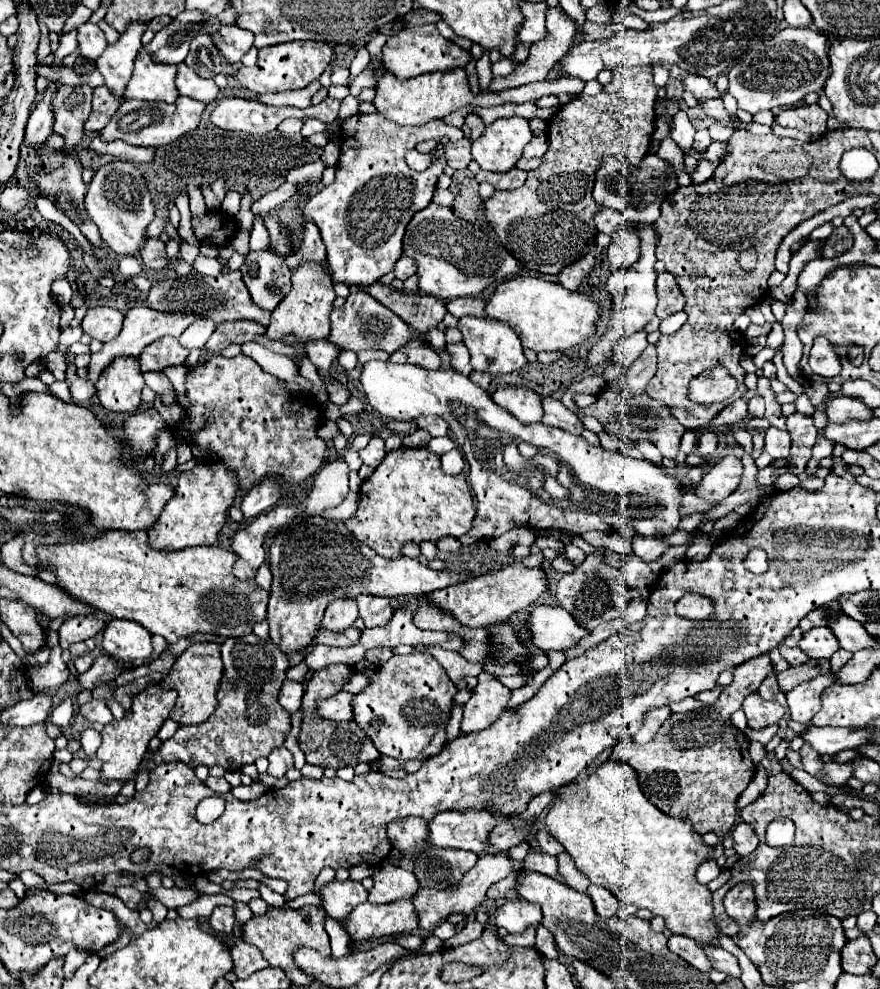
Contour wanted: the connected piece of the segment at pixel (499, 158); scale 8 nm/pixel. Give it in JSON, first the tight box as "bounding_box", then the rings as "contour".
{"bounding_box":[472,117,532,171],"contour":[[[522,117],[496,119],[486,125],[480,139],[472,143],[474,161],[486,171],[510,171],[522,157],[524,145],[532,139],[530,125]]]}

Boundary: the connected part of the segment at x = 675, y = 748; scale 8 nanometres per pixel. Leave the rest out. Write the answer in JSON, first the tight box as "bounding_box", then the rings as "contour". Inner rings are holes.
{"bounding_box":[612,655,774,837],"contour":[[[768,655],[744,661],[734,669],[734,681],[724,687],[712,707],[700,713],[674,713],[658,729],[658,737],[646,745],[618,743],[612,749],[612,759],[632,765],[646,797],[664,813],[688,817],[696,833],[714,831],[724,837],[736,823],[736,799],[754,777],[754,763],[748,755],[748,739],[730,723],[730,715],[742,707],[742,701],[774,673]]]}

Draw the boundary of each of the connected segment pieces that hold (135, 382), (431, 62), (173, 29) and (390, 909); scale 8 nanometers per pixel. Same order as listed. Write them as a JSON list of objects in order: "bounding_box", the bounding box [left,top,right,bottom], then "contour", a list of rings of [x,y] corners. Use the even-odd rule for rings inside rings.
[{"bounding_box":[96,357,144,413],"contour":[[[116,357],[96,381],[96,391],[102,407],[114,413],[134,413],[140,405],[144,387],[140,363],[134,357]]]},{"bounding_box":[382,25,474,79],"contour":[[[414,25],[414,27],[404,27],[398,35],[388,37],[386,45],[382,47],[384,55],[384,67],[392,71],[398,79],[410,79],[416,75],[424,75],[430,71],[446,71],[446,69],[456,69],[456,67],[466,67],[470,61],[474,61],[474,55],[470,49],[458,47],[454,41],[444,39],[438,31],[436,25]]]},{"bounding_box":[144,9,236,65],"contour":[[[224,9],[222,17],[206,17],[198,11],[182,11],[178,17],[172,19],[170,25],[166,25],[156,37],[144,45],[154,61],[168,63],[168,65],[178,65],[186,59],[190,41],[200,35],[200,33],[212,33],[216,31],[222,21],[226,25],[234,25],[236,11],[234,9]]]},{"bounding_box":[346,901,418,943],"contour":[[[396,901],[388,905],[358,905],[346,919],[346,931],[354,943],[372,941],[392,935],[408,935],[418,929],[412,901]]]}]

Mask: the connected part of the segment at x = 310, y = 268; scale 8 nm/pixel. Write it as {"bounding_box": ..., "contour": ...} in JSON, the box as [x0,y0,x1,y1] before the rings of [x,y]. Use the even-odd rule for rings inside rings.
{"bounding_box":[266,261,336,351],"contour":[[[302,261],[294,271],[292,271],[292,289],[280,301],[280,305],[272,311],[272,321],[266,329],[266,337],[272,341],[282,341],[286,333],[298,335],[298,349],[302,351],[302,343],[308,339],[326,339],[330,331],[330,321],[328,315],[334,307],[336,293],[332,289],[332,279],[326,273],[324,265],[318,261]]]}

